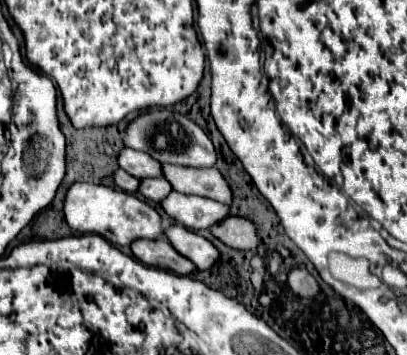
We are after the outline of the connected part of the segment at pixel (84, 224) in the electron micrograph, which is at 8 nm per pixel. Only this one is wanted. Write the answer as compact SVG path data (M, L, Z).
M74 183L66 193L64 203L64 217L70 229L78 233L96 233L116 247L130 247L136 239L162 239L162 217L160 213L148 205L146 201L138 199L132 193L122 189L112 189L106 185L94 183Z

